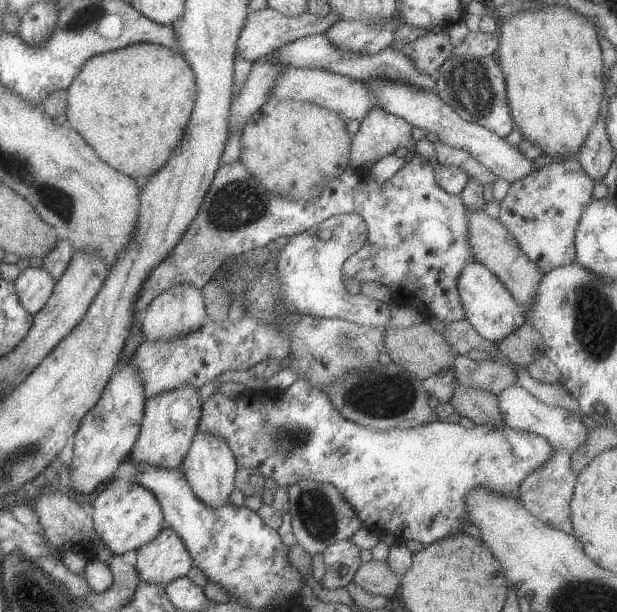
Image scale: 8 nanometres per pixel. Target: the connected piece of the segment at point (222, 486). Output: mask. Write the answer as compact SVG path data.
M196 433L192 437L192 445L182 461L182 473L192 487L192 493L196 493L198 501L204 501L204 505L210 507L222 507L226 505L226 499L234 487L234 477L236 477L238 463L234 459L234 453L230 451L228 443L220 435L210 435L210 433Z

